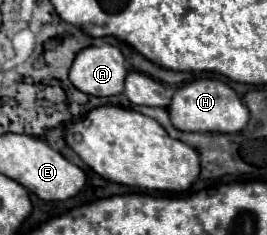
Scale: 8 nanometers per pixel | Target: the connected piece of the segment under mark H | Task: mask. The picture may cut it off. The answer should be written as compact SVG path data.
M198 79L176 89L168 107L172 125L180 131L200 133L238 133L248 123L248 109L236 95L236 91L220 79Z

